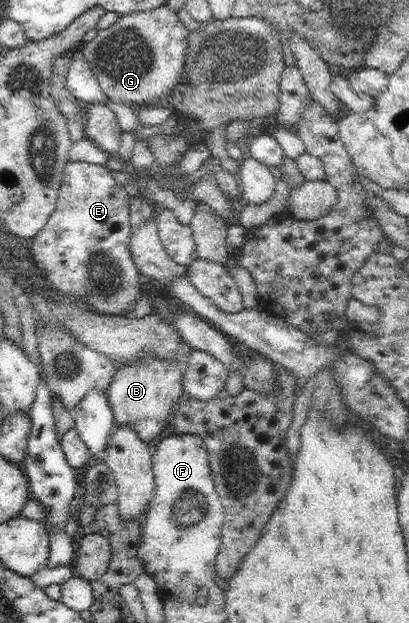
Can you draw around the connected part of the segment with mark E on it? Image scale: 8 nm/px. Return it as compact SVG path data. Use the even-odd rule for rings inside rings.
M69 161L64 165L62 183L57 195L55 211L47 225L31 241L25 255L41 269L44 279L53 289L75 297L86 297L86 308L98 313L129 315L130 304L136 304L141 295L140 271L129 251L132 226L129 223L131 196L125 186L117 183L107 166L85 161Z

